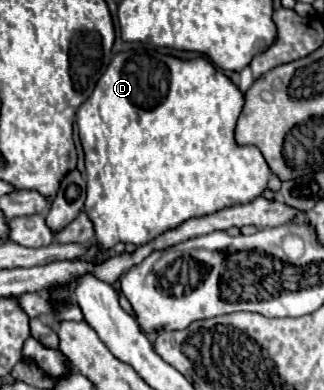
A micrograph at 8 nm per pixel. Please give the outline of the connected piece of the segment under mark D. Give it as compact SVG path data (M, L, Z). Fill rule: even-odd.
M154 48L118 52L92 96L76 112L88 178L86 212L94 222L98 246L112 248L116 242L140 246L192 216L212 214L260 196L270 168L256 146L238 146L234 138L242 106L244 92L202 56L182 60Z

